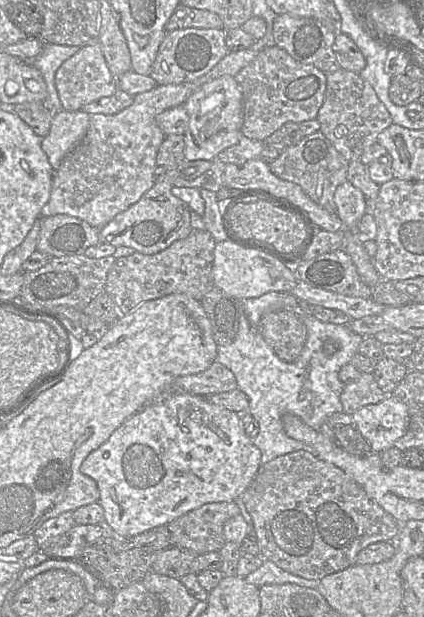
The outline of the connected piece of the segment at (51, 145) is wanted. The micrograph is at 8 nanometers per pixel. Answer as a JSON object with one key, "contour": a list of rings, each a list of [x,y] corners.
{"contour":[[[60,110],[53,114],[50,130],[42,139],[41,146],[56,170],[67,153],[74,149],[86,135],[90,116],[78,111]]]}

